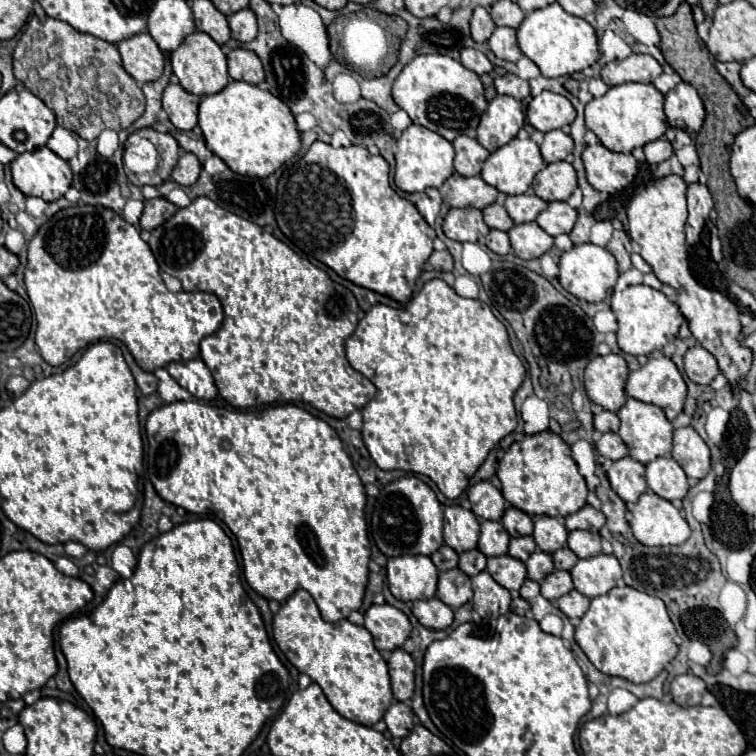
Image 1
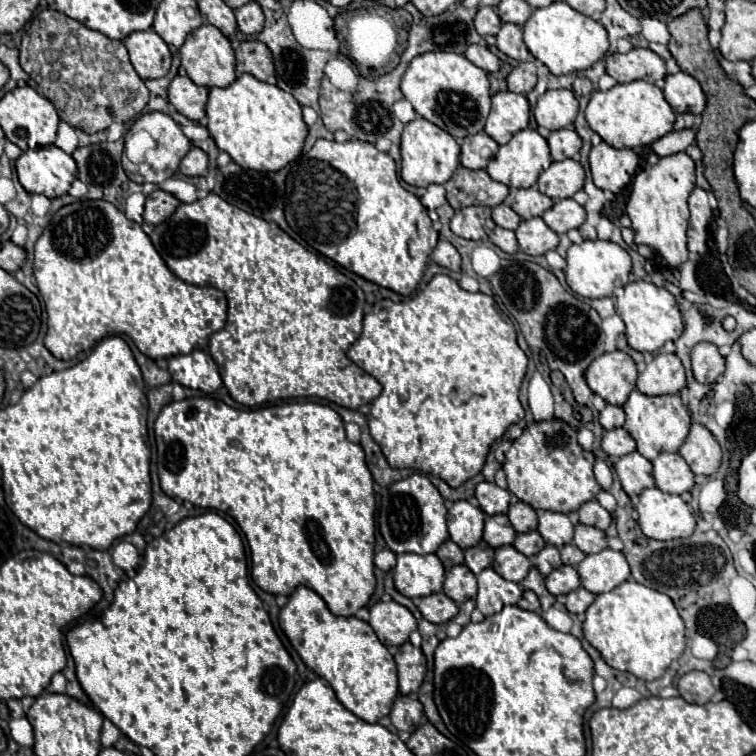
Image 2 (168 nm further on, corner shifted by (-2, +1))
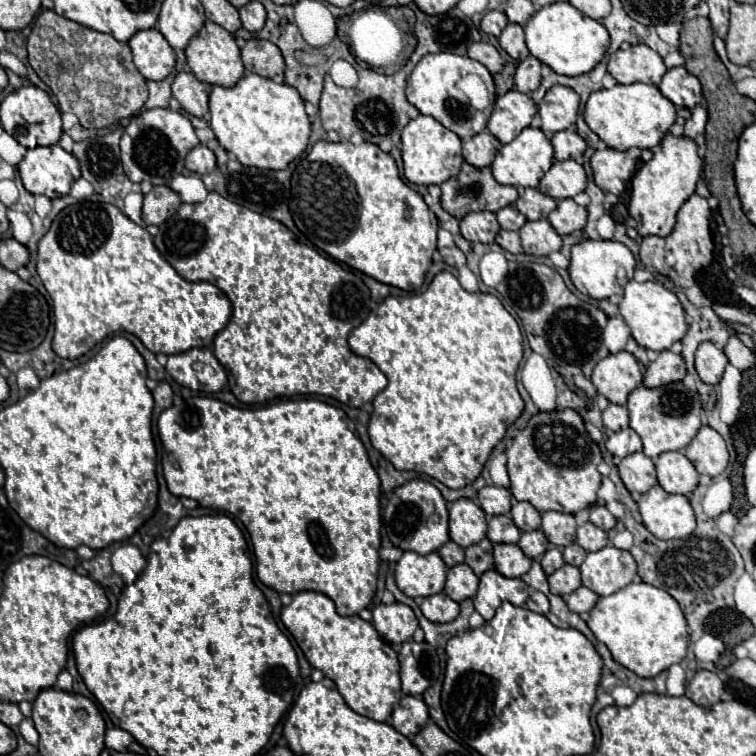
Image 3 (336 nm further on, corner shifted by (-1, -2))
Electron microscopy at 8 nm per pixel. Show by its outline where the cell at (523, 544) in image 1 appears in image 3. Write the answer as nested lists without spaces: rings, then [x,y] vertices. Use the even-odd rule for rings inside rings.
[[[541,529],[521,533],[521,539],[519,539],[517,545],[521,547],[521,551],[523,551],[529,559],[535,559],[535,557],[543,555],[543,553],[549,549],[549,541],[545,539],[545,535],[543,535]]]

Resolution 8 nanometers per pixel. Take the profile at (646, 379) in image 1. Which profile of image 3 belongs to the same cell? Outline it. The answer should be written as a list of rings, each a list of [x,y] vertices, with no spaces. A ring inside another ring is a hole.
[[[661,351],[659,357],[647,367],[643,383],[653,389],[653,387],[677,383],[685,377],[685,373],[687,373],[685,363],[679,355],[675,355],[671,351]]]

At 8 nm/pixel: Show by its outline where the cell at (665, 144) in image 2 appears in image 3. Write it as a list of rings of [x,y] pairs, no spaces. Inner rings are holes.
[[[697,105],[695,109],[693,109],[693,115],[689,117],[689,121],[685,123],[685,131],[683,131],[683,137],[697,137],[697,135],[701,135],[703,131],[705,131],[705,123],[707,123],[707,109],[705,107],[701,107],[701,105]]]

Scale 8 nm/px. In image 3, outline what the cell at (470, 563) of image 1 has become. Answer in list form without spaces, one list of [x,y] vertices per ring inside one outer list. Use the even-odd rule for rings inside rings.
[[[483,539],[471,547],[465,549],[465,563],[473,569],[473,573],[483,575],[485,571],[493,569],[493,543],[489,539]]]

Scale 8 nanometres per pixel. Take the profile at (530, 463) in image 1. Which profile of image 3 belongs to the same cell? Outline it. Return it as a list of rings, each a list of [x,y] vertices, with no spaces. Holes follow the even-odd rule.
[[[563,409],[533,415],[521,435],[517,435],[507,447],[505,455],[511,477],[511,495],[517,501],[527,501],[537,511],[559,511],[571,515],[595,503],[601,485],[601,475],[597,471],[601,451],[589,439],[577,411]]]

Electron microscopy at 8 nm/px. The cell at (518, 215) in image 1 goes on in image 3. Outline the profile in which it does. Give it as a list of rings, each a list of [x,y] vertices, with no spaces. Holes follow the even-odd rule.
[[[521,189],[519,197],[515,201],[515,207],[527,217],[527,221],[537,221],[537,219],[545,219],[555,207],[555,199],[543,195],[539,189]]]

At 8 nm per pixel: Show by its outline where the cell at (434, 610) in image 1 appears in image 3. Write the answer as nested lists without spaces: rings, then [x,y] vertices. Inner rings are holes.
[[[445,593],[425,597],[419,607],[421,613],[433,623],[449,623],[459,615],[459,605],[453,599],[449,599]]]

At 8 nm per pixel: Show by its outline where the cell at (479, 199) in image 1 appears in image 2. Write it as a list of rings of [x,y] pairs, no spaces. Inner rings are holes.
[[[458,166],[454,176],[444,184],[446,200],[452,208],[466,206],[498,206],[510,194],[506,184],[492,180],[484,170],[468,170]]]

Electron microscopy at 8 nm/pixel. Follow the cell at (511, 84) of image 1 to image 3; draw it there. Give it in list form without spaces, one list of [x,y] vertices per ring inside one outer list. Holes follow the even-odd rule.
[[[527,57],[517,65],[515,89],[525,95],[531,95],[531,91],[535,91],[539,83],[541,83],[541,63],[535,57]]]

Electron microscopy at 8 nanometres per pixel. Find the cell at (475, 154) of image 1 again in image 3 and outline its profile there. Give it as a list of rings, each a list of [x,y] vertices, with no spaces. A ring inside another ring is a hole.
[[[483,131],[479,135],[469,137],[463,141],[463,157],[469,165],[481,169],[481,167],[491,167],[497,151],[501,149],[501,143],[495,135],[489,131]]]

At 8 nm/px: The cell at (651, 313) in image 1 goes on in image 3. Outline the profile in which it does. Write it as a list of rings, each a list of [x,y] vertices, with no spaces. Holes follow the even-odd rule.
[[[629,281],[625,285],[625,295],[619,303],[619,313],[629,325],[633,339],[645,349],[653,351],[669,349],[675,341],[681,341],[683,335],[687,333],[683,305],[679,303],[677,295],[667,291],[659,281],[645,281],[645,283]]]

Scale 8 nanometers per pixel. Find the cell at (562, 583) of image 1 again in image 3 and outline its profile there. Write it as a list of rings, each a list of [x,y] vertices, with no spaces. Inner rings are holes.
[[[563,565],[555,573],[549,575],[549,589],[553,595],[565,597],[581,587],[581,573],[573,565]]]

